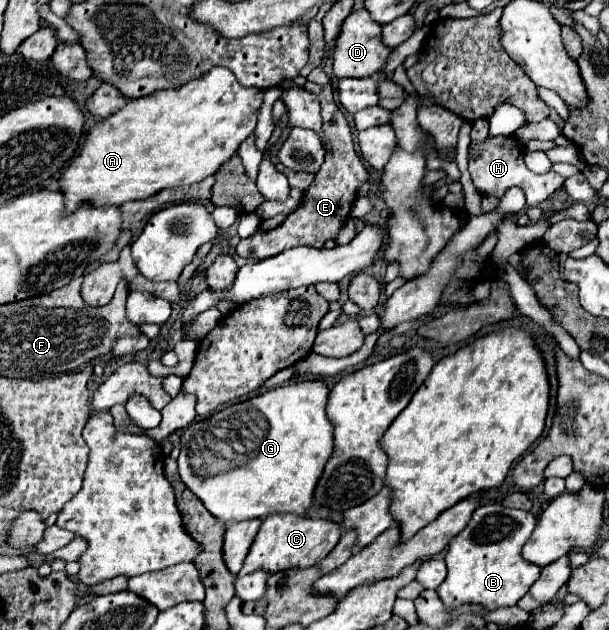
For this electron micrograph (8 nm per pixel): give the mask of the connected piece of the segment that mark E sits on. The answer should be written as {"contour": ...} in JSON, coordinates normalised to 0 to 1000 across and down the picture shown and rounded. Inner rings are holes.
{"contour":[[[501,133],[501,143],[517,146],[527,162],[527,184],[530,184],[530,210],[537,219],[537,229],[547,235],[544,244],[537,244],[527,270],[517,279],[514,295],[501,305],[498,311],[498,327],[475,340],[471,349],[455,359],[452,365],[442,368],[422,368],[412,378],[402,378],[389,387],[389,400],[396,400],[399,410],[406,413],[435,413],[452,403],[461,403],[471,394],[484,390],[511,390],[511,394],[527,394],[534,381],[553,375],[557,362],[563,352],[573,346],[576,324],[586,314],[586,298],[603,289],[606,276],[586,248],[580,235],[580,219],[576,219],[576,203],[563,184],[563,178],[550,165],[550,152],[544,137],[521,137],[521,133]]]}

